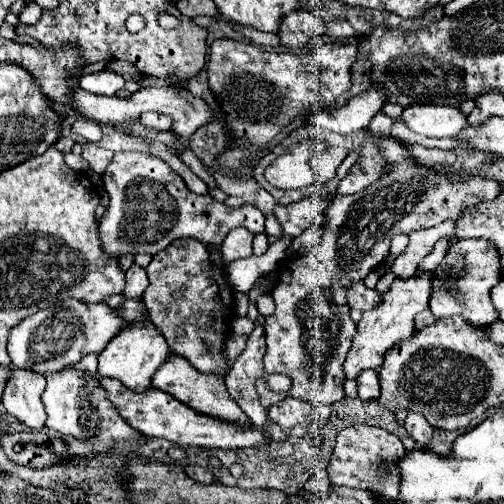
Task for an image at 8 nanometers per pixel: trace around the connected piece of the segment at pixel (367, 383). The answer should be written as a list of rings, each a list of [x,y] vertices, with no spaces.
[[[363,370],[357,378],[357,390],[361,400],[375,400],[379,398],[379,378],[375,370]]]

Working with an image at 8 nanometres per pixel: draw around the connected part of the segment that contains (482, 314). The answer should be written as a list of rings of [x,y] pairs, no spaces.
[[[457,240],[449,246],[439,270],[447,270],[449,276],[441,274],[433,278],[433,298],[429,300],[429,308],[437,318],[461,314],[473,324],[491,324],[497,320],[499,314],[495,312],[489,296],[491,288],[501,280],[499,252],[495,252],[495,244],[489,244],[487,240]]]

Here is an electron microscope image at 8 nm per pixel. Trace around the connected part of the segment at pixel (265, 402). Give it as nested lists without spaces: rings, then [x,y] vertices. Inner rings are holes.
[[[259,378],[259,380],[255,382],[255,386],[257,386],[259,402],[261,402],[261,406],[263,406],[263,408],[271,408],[271,404],[279,400],[279,394],[271,392],[271,390],[267,388],[267,384],[265,384],[265,380],[263,380],[263,378]]]

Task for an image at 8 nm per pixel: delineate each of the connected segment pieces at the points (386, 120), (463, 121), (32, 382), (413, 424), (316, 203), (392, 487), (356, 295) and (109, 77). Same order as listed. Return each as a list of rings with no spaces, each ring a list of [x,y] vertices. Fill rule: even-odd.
[[[379,112],[371,122],[369,122],[369,130],[373,132],[373,136],[379,136],[379,138],[385,138],[385,136],[391,136],[391,128],[397,120],[395,118],[389,118],[385,112]]]
[[[413,104],[403,110],[403,122],[417,134],[447,138],[457,136],[467,126],[467,116],[455,106]]]
[[[17,368],[7,380],[3,392],[3,406],[27,428],[41,430],[45,426],[45,408],[41,402],[43,390],[45,390],[43,374]]]
[[[409,412],[407,420],[405,420],[405,430],[415,440],[419,450],[427,450],[429,448],[433,432],[435,432],[433,426],[427,420],[423,420],[423,416],[417,414],[417,412]]]
[[[309,196],[297,204],[291,204],[291,206],[277,206],[273,214],[277,216],[279,224],[283,226],[283,234],[297,238],[309,226],[321,224],[327,206],[329,206],[327,200],[321,200],[317,196]]]
[[[363,424],[351,426],[341,430],[337,436],[335,450],[329,458],[329,480],[335,486],[347,488],[361,488],[369,490],[375,496],[397,500],[399,498],[400,472],[396,468],[397,460],[405,455],[405,448],[400,439],[380,427],[366,426]],[[387,462],[387,470],[381,464]]]
[[[363,282],[353,284],[353,288],[349,288],[347,292],[347,302],[351,310],[361,310],[367,312],[371,308],[375,308],[375,304],[379,304],[379,292],[377,290],[369,290]]]
[[[99,70],[91,74],[83,74],[79,80],[79,86],[87,92],[93,94],[105,94],[105,96],[115,96],[117,90],[121,90],[125,84],[123,76],[113,72],[113,70]]]

